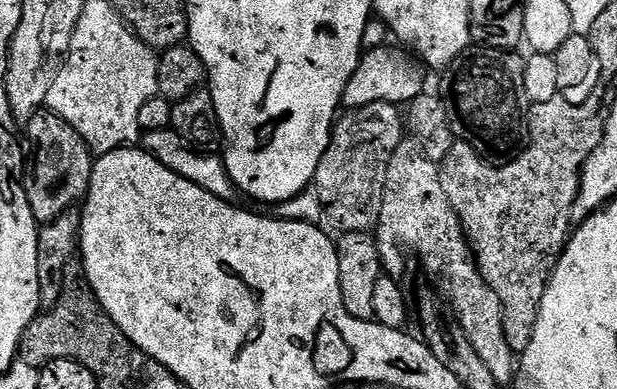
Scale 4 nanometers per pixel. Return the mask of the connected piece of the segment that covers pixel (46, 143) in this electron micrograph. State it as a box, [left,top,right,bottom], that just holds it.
[26,111,94,223]

